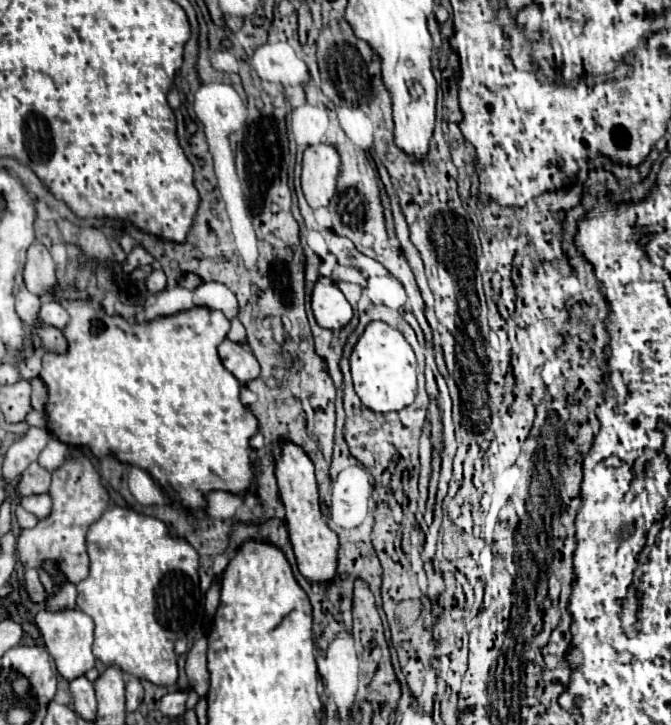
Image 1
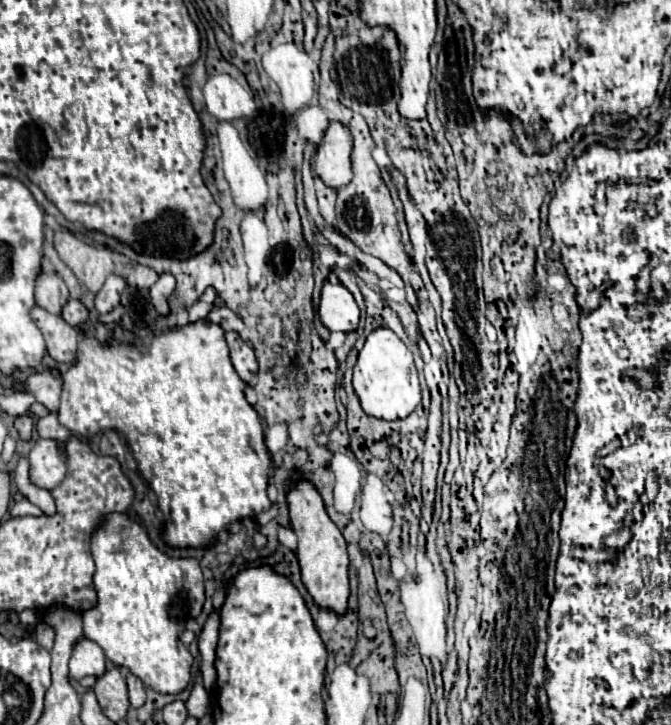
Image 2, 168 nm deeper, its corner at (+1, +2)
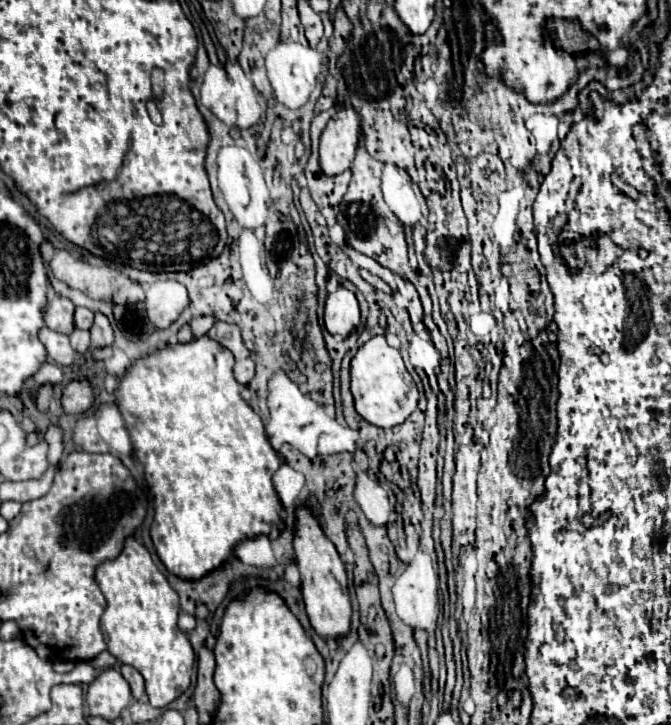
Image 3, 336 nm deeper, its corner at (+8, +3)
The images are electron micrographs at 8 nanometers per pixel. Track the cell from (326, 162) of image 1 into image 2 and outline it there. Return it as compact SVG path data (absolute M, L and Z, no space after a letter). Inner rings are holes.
M333 121L325 131L323 141L317 145L313 173L317 173L325 185L339 189L353 179L351 167L353 135L347 125Z

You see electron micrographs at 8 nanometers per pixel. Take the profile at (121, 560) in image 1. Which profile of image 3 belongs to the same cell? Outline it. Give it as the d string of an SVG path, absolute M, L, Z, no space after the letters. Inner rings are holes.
M132 536L126 538L124 548L116 558L104 560L96 568L96 582L106 598L106 610L100 618L100 630L104 634L108 652L118 662L134 666L142 674L144 684L146 684L146 694L148 694L152 706L156 706L156 708L168 706L190 686L190 674L192 674L192 666L194 666L194 650L190 646L190 640L184 632L178 630L178 624L176 624L178 614L180 614L180 598L178 598L176 590L168 584L166 576L152 562L152 556L144 548L144 544L140 544Z

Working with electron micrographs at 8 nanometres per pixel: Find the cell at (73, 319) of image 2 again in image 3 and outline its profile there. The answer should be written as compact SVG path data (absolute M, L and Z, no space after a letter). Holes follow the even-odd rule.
M78 306L78 308L74 310L74 324L76 324L76 328L88 330L88 328L92 326L92 320L94 320L94 314L92 314L92 310L88 310L88 308L82 308L82 306Z

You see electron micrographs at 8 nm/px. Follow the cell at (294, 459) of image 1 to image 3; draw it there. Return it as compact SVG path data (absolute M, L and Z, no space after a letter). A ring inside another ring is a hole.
M308 506L296 508L296 520L294 520L294 554L296 564L300 570L300 586L302 596L306 604L306 614L310 618L312 628L322 638L340 638L346 636L350 630L350 596L348 596L348 578L344 570L344 562L340 560L340 554L336 546L328 540L324 530L320 528L318 520L314 518L312 510Z

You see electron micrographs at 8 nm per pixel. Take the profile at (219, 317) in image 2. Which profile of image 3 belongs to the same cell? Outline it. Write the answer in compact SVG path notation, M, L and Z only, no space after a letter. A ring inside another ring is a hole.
M208 314L208 316L198 316L198 318L194 318L192 322L190 322L190 326L192 326L192 332L194 332L194 338L200 338L200 336L204 336L214 324L218 322L218 318L214 316L214 314Z

